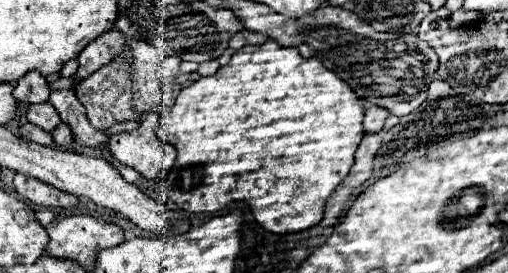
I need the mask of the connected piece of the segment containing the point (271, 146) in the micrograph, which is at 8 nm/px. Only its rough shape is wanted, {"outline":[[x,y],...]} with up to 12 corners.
{"outline":[[274,39],[160,107],[168,199],[320,223],[364,105]]}

